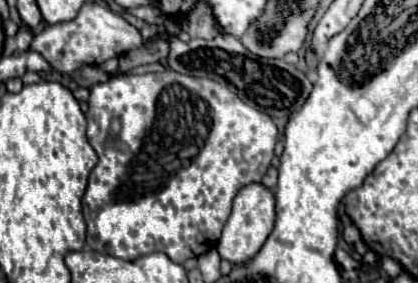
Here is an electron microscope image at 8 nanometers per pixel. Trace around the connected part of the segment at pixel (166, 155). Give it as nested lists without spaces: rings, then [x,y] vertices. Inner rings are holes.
[[[165,69],[161,73],[119,75],[119,77],[111,77],[105,83],[93,85],[91,97],[89,97],[87,139],[99,157],[99,163],[89,173],[87,191],[83,195],[83,215],[85,215],[85,223],[87,223],[87,245],[91,249],[95,249],[97,253],[107,253],[107,255],[113,255],[113,257],[119,257],[125,261],[135,261],[135,257],[161,251],[173,263],[183,265],[187,259],[199,257],[201,253],[207,253],[211,247],[217,245],[217,241],[221,237],[221,229],[231,213],[231,201],[237,195],[239,187],[261,181],[261,177],[265,175],[265,171],[269,169],[271,159],[273,159],[273,149],[277,143],[277,127],[269,115],[245,105],[235,93],[231,93],[227,87],[219,85],[217,81],[181,75],[171,69]]]

